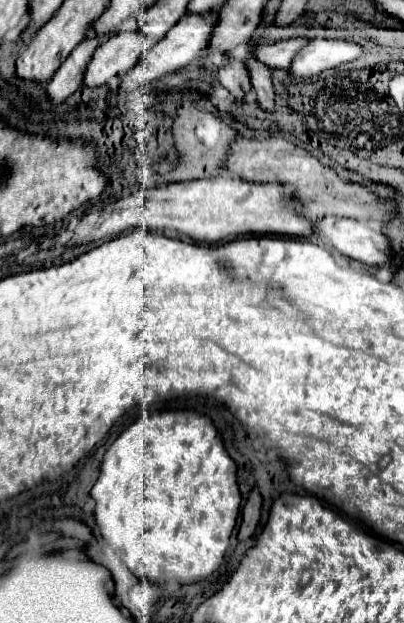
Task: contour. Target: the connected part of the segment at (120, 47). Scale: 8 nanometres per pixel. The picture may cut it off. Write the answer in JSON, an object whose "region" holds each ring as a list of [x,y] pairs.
{"region":[[[120,32],[102,42],[86,64],[82,84],[88,88],[108,84],[120,72],[132,68],[138,58],[148,52],[156,42],[140,32]]]}

